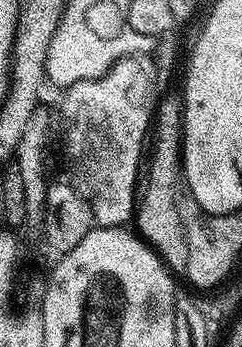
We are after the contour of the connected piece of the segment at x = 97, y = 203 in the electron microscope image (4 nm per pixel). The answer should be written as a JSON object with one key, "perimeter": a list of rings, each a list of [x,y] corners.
{"perimeter":[[[132,54],[127,58],[121,58],[102,78],[71,84],[64,94],[61,114],[65,117],[65,166],[69,169],[68,181],[87,200],[87,204],[91,204],[98,227],[124,227],[128,223],[125,221],[128,218],[130,221],[135,214],[135,195],[139,190],[137,169],[140,166],[142,169],[143,166],[141,149],[144,146],[146,149],[147,135],[150,133],[159,101],[159,87],[153,59],[149,54]]]}

